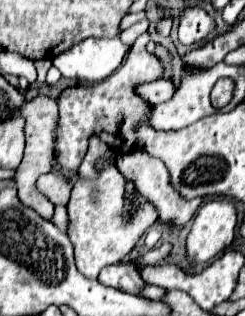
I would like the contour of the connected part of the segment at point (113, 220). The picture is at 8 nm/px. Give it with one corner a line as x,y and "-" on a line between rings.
109,158
97,160
95,168
99,170
99,176
95,180
75,178
71,200
67,204
67,216
69,216
67,234
75,248
75,264
77,270
87,278
97,278
101,268
119,264
135,248
145,230
159,218
155,206
139,192
133,192
131,196
133,208
137,210
131,210
131,216
127,218
125,178
117,170
117,166
109,162

